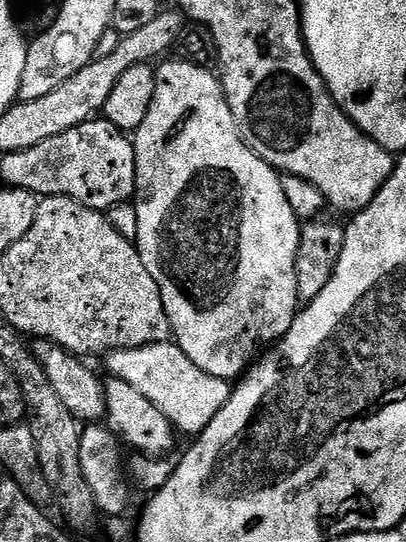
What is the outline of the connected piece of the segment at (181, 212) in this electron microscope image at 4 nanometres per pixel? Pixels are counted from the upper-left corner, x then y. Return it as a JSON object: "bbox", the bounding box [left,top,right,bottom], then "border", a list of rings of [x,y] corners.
{"bbox":[133,61,301,380],"border":[[[164,61],[162,65],[156,69],[155,72],[155,91],[153,92],[153,100],[149,104],[149,112],[145,116],[145,120],[140,124],[139,129],[134,131],[133,141],[135,143],[135,163],[137,164],[137,180],[135,181],[135,197],[133,205],[137,212],[137,236],[133,239],[141,260],[145,264],[145,268],[149,268],[149,276],[153,276],[153,280],[157,280],[157,288],[159,289],[159,298],[163,302],[163,311],[167,314],[167,325],[170,333],[175,333],[173,337],[174,345],[181,348],[181,352],[185,352],[185,356],[189,356],[189,360],[193,360],[193,364],[197,364],[197,368],[201,368],[201,372],[209,372],[209,376],[217,376],[218,378],[226,378],[228,380],[235,380],[240,377],[256,361],[257,353],[255,349],[258,346],[262,348],[270,347],[272,344],[279,341],[280,338],[285,337],[289,332],[289,328],[293,324],[295,315],[300,309],[301,303],[299,301],[299,293],[297,292],[297,272],[295,265],[297,264],[297,252],[299,251],[299,231],[301,229],[301,221],[290,207],[288,197],[285,196],[285,189],[282,188],[282,177],[280,171],[268,164],[265,160],[261,160],[261,156],[257,156],[251,147],[247,146],[238,134],[239,126],[235,122],[235,117],[231,114],[231,109],[227,103],[227,97],[223,94],[223,85],[220,84],[218,78],[213,82],[211,80],[215,77],[210,69],[203,66],[194,66],[191,62],[167,62]]]}

